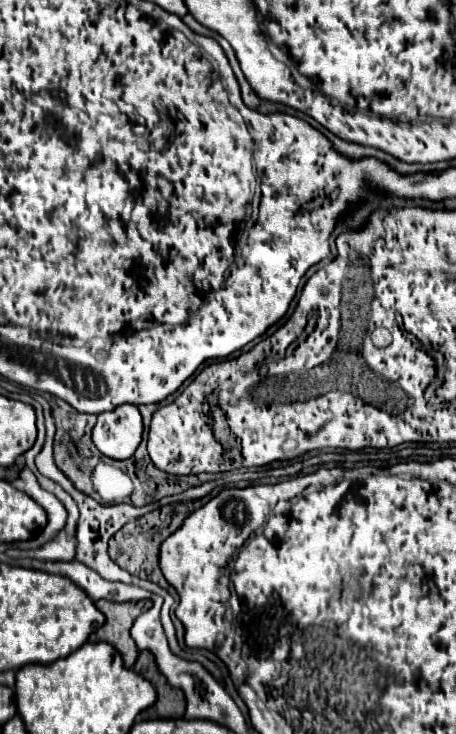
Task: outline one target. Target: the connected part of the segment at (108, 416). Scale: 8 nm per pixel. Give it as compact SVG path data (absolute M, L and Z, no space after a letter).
M122 404L98 416L92 430L94 446L108 458L126 460L142 440L142 416L136 406Z

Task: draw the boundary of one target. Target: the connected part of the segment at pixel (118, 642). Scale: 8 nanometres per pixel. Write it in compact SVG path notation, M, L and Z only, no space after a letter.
M98 600L98 610L106 616L106 624L96 630L90 640L92 642L108 642L112 644L124 660L126 668L132 668L138 658L138 646L134 644L130 636L130 628L134 620L142 614L140 602L110 602L110 600Z

